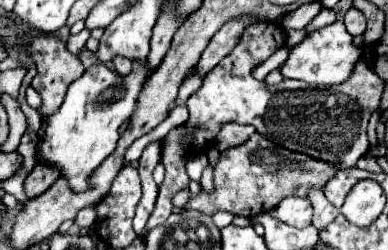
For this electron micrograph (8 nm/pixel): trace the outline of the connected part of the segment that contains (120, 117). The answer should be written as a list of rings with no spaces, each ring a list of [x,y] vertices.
[[[133,59],[133,69],[125,77],[115,73],[103,63],[95,63],[87,67],[85,73],[69,85],[59,113],[53,113],[43,121],[43,127],[39,131],[41,159],[47,161],[49,165],[59,167],[61,175],[69,179],[71,189],[75,191],[87,189],[89,187],[87,179],[93,173],[93,169],[107,155],[113,153],[119,139],[119,127],[125,121],[129,121],[131,115],[135,113],[139,93],[145,85],[149,71],[151,71],[149,63],[139,59]]]

